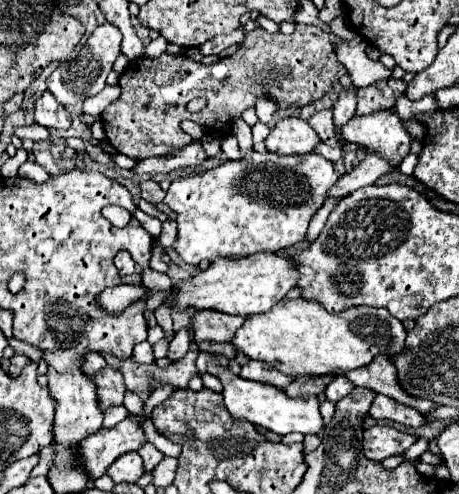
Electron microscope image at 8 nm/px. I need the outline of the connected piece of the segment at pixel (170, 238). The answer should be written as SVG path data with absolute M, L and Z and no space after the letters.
M164 220L162 222L162 232L158 236L164 248L172 248L176 242L176 222L174 220Z

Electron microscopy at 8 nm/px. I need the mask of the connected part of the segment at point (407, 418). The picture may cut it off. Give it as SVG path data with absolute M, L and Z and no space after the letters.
M380 394L374 396L368 414L374 420L392 420L392 422L398 422L398 424L404 424L410 428L420 428L426 424L426 418L418 410L398 404L398 402L394 402L386 396L380 396Z

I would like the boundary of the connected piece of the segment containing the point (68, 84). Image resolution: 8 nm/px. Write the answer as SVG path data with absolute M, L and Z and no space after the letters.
M112 24L98 26L94 34L86 40L82 50L70 60L60 62L60 66L46 78L48 90L64 106L74 106L78 102L84 102L84 98L88 96L96 96L106 86L106 76L120 54L120 42L122 42L122 34L118 32L118 28L114 28Z

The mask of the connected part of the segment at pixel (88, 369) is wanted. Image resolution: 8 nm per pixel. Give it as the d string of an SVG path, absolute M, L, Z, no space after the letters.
M88 352L86 356L84 356L84 360L82 360L82 372L84 374L96 374L100 368L104 368L104 364L106 364L106 360L98 354L98 352Z

